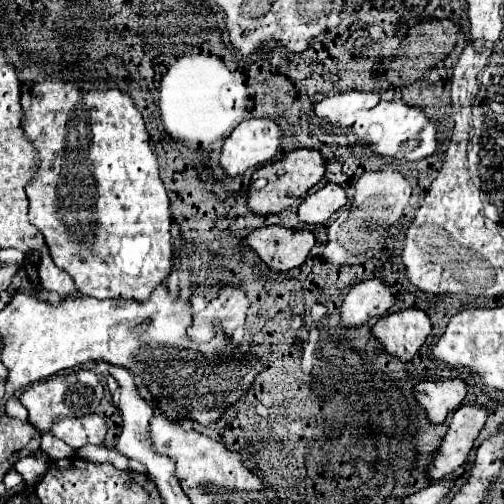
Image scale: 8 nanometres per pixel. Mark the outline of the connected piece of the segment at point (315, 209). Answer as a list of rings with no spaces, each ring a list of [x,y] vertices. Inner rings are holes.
[[[329,183],[315,195],[303,199],[297,209],[297,219],[307,225],[323,225],[339,207],[347,203],[347,195],[339,185]]]

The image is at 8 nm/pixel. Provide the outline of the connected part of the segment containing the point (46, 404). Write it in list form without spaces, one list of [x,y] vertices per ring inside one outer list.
[[[77,369],[77,371],[71,371],[69,375],[55,375],[53,379],[29,385],[19,395],[19,401],[29,411],[29,421],[41,433],[45,433],[57,415],[63,415],[63,417],[83,417],[83,415],[95,413],[101,397],[103,397],[103,385],[101,385],[99,377],[93,371],[89,371],[89,369]]]

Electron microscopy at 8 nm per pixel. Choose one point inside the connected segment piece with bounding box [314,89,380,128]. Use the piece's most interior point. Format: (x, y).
(341, 109)

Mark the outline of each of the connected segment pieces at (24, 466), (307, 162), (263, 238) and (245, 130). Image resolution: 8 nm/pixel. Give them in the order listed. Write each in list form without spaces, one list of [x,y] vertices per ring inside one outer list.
[[[32,456],[21,457],[14,465],[15,471],[23,475],[25,483],[29,487],[35,487],[37,481],[43,477],[43,473],[47,471],[47,461],[43,459],[35,459]]]
[[[297,149],[287,153],[283,159],[267,163],[255,171],[253,177],[265,177],[267,185],[259,191],[249,189],[247,191],[247,205],[257,215],[269,215],[269,213],[281,213],[287,207],[291,207],[299,197],[303,197],[325,173],[325,161],[319,151],[313,149]]]
[[[269,225],[255,229],[245,237],[245,241],[269,269],[287,271],[303,265],[311,247],[315,245],[315,235],[311,231]]]
[[[247,119],[225,139],[219,167],[229,175],[243,175],[247,169],[271,161],[279,151],[281,129],[271,119]]]

